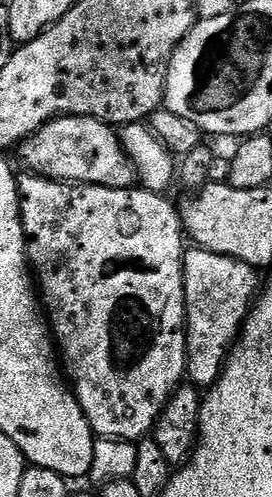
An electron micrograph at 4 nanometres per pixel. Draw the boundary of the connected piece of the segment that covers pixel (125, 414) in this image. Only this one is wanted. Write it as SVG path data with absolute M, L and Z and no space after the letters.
M26 173L18 181L21 197L21 219L25 233L25 251L29 257L29 268L39 291L39 301L47 315L51 333L63 363L63 374L77 397L78 404L87 416L94 435L102 438L121 439L136 443L146 437L157 424L167 400L177 387L182 385L185 372L185 293L183 292L183 260L187 249L187 238L183 233L178 207L168 202L165 194L153 194L144 188L116 190L106 186L82 186L72 182L56 182Z

